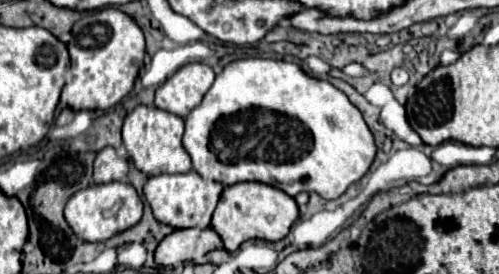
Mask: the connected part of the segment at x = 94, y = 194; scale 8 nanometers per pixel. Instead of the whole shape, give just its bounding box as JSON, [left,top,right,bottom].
[64,181,142,241]

